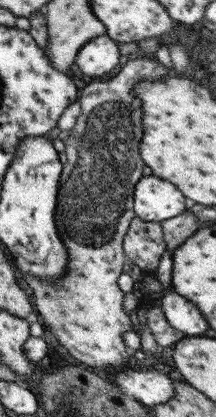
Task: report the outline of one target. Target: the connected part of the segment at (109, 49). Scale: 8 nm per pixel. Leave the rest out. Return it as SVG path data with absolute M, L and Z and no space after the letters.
M106 34L98 36L84 44L76 56L76 66L88 77L100 80L121 63L120 56L124 53L120 44L111 40Z

